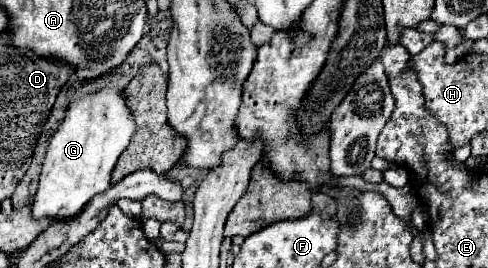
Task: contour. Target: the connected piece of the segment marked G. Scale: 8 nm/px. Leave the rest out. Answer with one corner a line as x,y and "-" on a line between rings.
108,85
108,87
94,91
94,93
76,95
68,103
64,119
62,119
58,131
50,139
50,145
48,145
48,151
44,157
44,167
40,173
38,191
36,191
36,197
32,203
32,215
34,217
48,215
48,217
58,217
58,219
68,219
68,217
78,215
78,211
82,211
82,207
96,193
102,193
102,191
106,191
106,187
110,187
112,169
114,169
120,153
128,147
134,131
136,131
136,123
134,123
132,109
128,107
124,89

